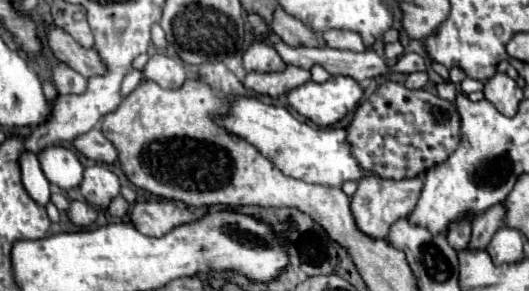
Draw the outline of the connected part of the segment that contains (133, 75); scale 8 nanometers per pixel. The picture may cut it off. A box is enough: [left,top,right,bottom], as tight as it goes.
[120,69,144,97]

